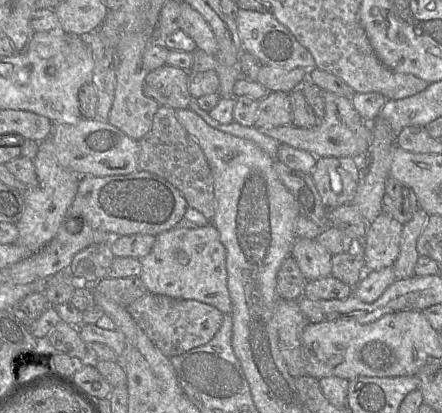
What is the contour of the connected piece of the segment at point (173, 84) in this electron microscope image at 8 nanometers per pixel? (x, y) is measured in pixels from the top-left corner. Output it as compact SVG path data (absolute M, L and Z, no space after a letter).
M164 65L148 73L144 80L144 94L161 106L187 109L194 98L189 92L189 72Z

